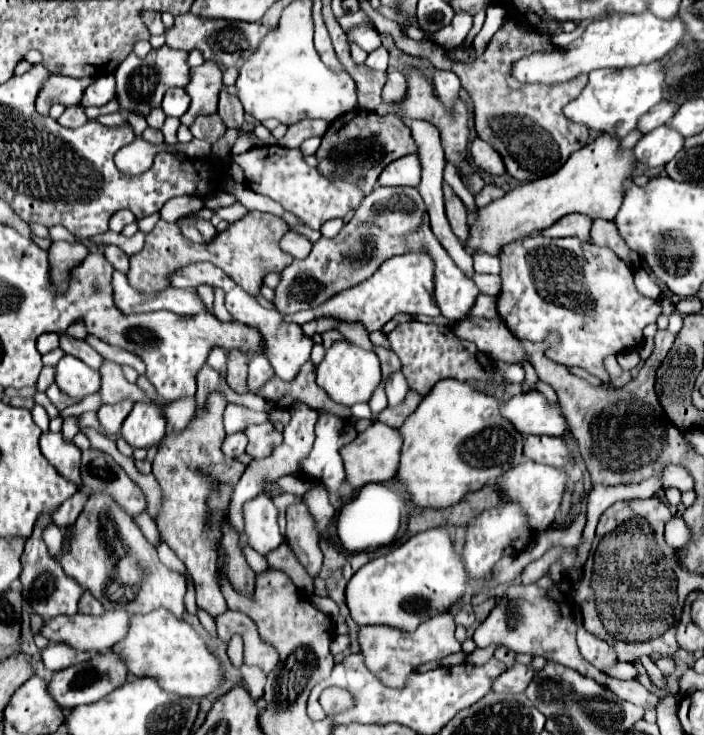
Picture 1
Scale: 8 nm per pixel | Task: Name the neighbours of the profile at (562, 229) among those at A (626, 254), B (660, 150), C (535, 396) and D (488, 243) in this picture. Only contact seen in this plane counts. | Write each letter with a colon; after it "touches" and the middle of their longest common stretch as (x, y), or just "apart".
A: touches (589, 230)
B: apart
C: apart
D: touches (565, 215)

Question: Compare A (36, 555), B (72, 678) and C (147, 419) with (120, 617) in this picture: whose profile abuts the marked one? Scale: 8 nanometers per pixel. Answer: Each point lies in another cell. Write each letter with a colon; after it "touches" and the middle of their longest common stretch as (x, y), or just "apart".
A: touches (61, 614)
B: touches (102, 651)
C: apart

